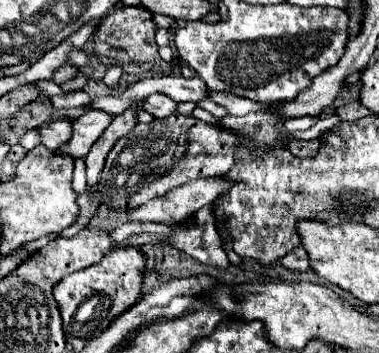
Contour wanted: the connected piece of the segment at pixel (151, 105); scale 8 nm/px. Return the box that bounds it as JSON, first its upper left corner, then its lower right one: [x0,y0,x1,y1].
[143,93,177,119]

